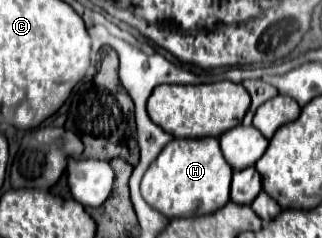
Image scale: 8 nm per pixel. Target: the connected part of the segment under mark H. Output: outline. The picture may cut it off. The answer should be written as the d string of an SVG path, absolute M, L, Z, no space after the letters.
M217 137L173 139L143 175L141 195L153 209L165 213L169 219L213 213L213 209L221 209L221 205L229 201L231 173L233 169L225 161Z

